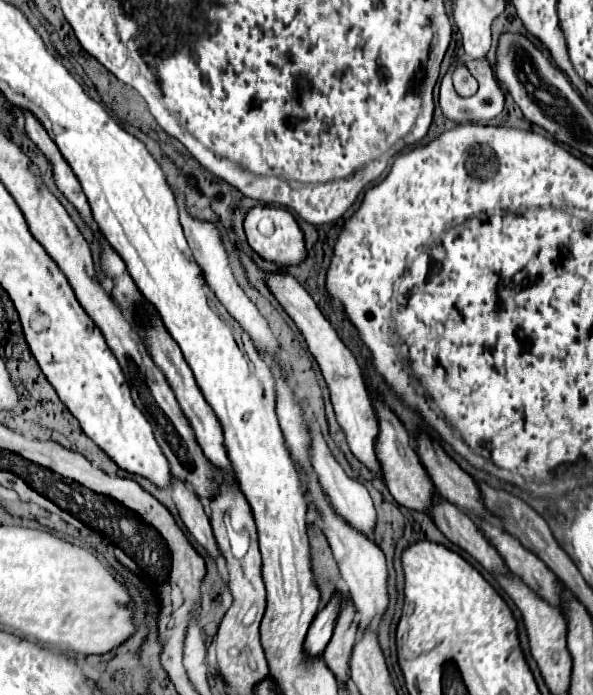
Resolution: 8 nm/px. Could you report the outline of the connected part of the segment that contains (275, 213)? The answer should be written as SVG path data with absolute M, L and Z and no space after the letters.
M272 205L252 207L244 219L244 231L246 231L250 247L260 257L270 263L276 263L282 269L292 267L292 265L302 265L308 259L304 233L300 231L294 215L282 207L272 207Z

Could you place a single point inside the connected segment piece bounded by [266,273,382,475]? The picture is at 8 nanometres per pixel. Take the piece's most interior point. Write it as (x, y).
(349, 396)

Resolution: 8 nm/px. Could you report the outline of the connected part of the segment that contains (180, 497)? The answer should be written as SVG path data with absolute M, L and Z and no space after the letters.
M174 481L172 483L172 499L180 511L180 519L184 521L186 529L190 531L190 535L206 549L206 553L218 561L220 557L220 549L218 549L218 543L214 539L214 533L212 533L212 525L210 525L210 519L206 517L204 513L204 507L200 505L198 497L180 481Z

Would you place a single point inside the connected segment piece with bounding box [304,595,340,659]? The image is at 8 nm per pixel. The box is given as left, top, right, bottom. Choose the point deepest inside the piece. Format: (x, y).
(320, 631)

